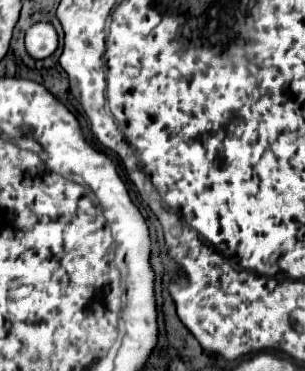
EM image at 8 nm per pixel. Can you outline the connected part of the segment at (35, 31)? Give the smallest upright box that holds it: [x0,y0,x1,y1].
[25,21,57,59]

